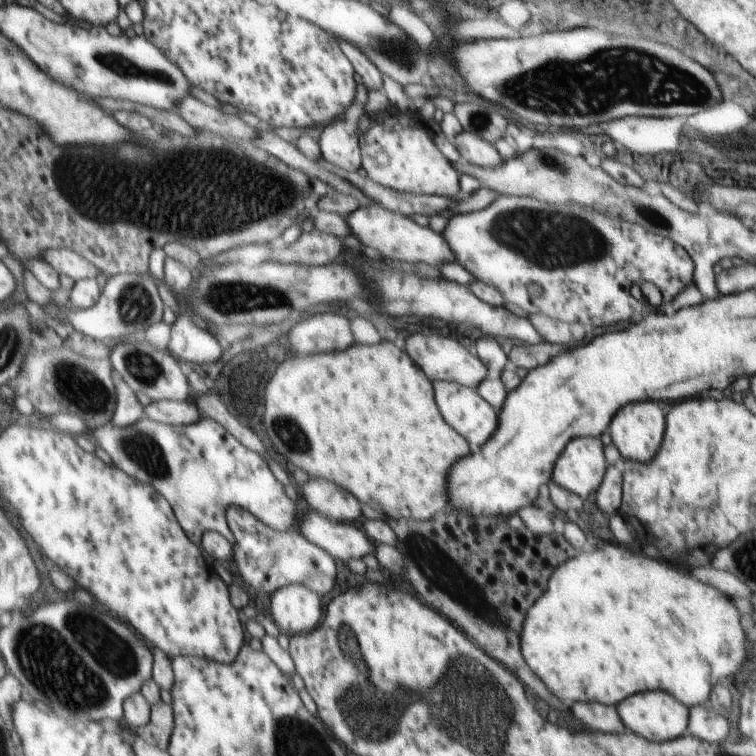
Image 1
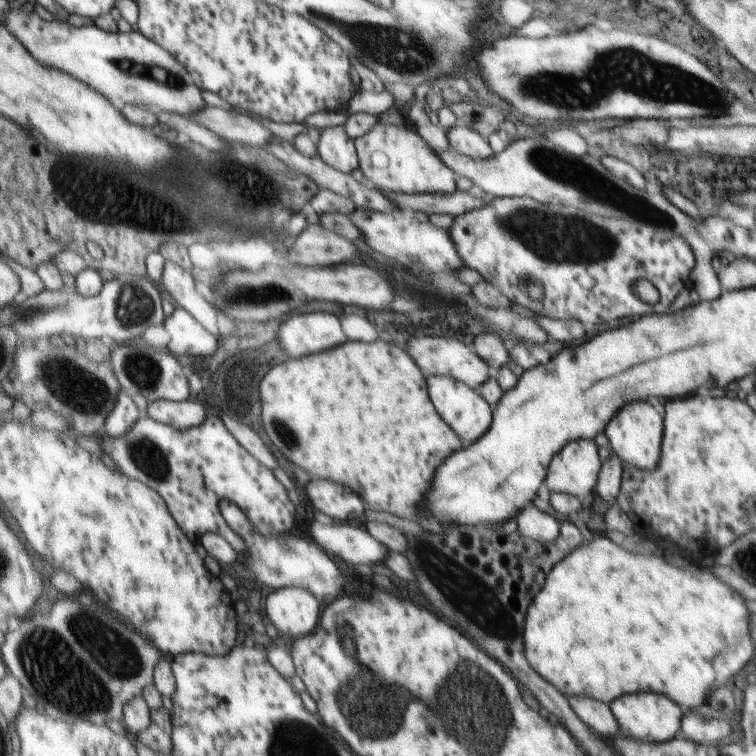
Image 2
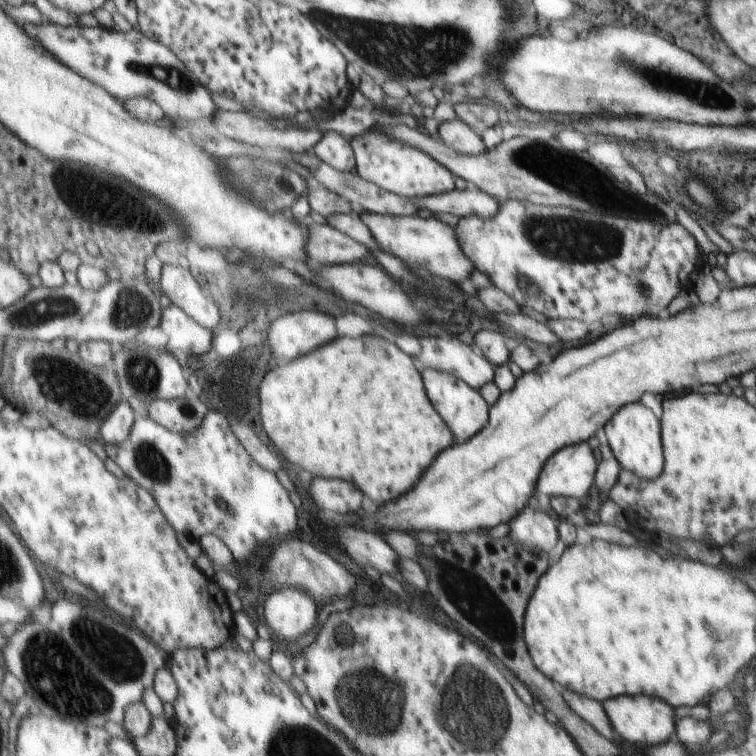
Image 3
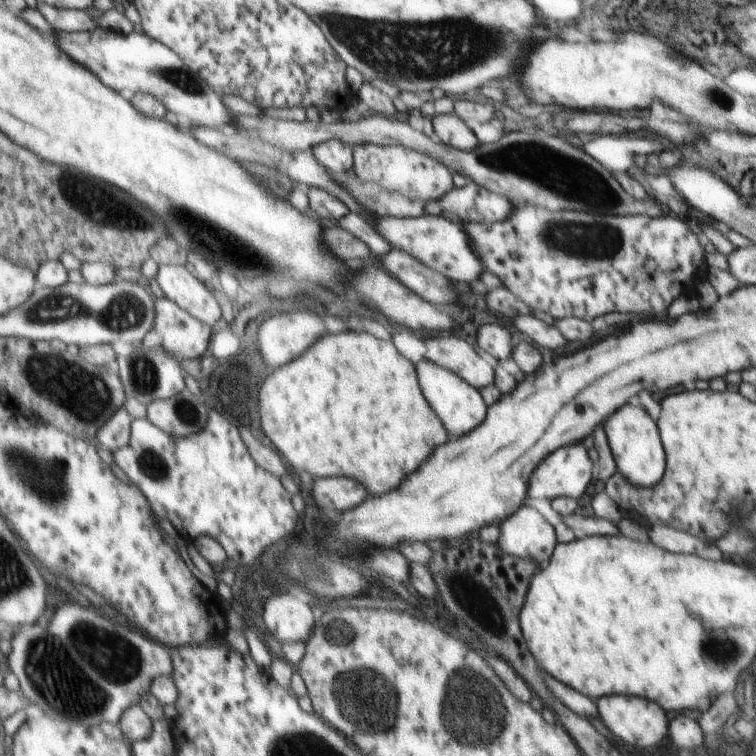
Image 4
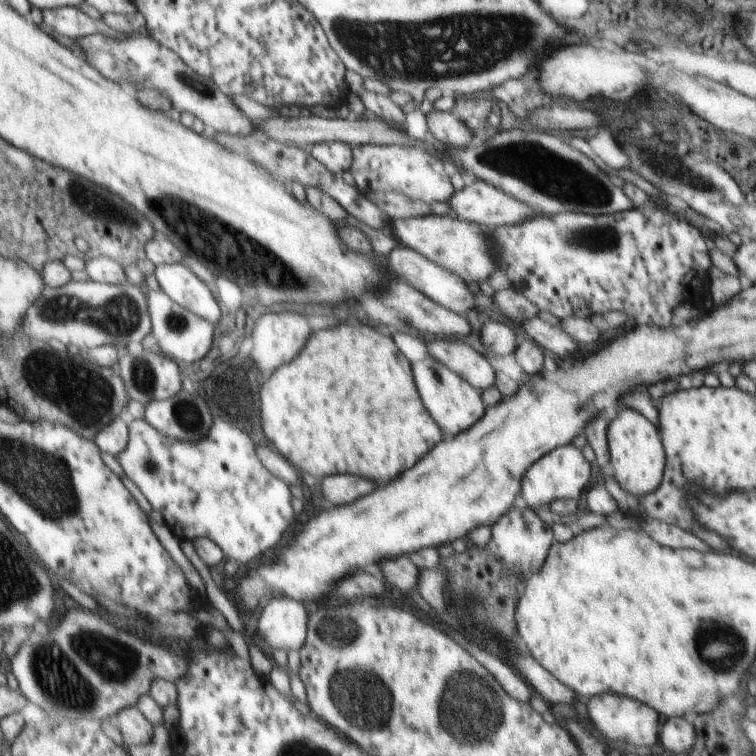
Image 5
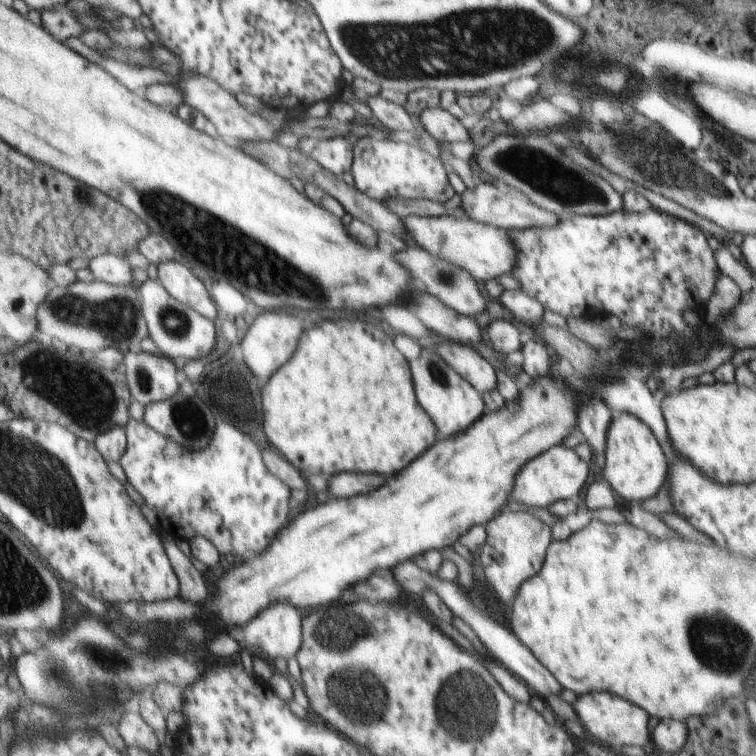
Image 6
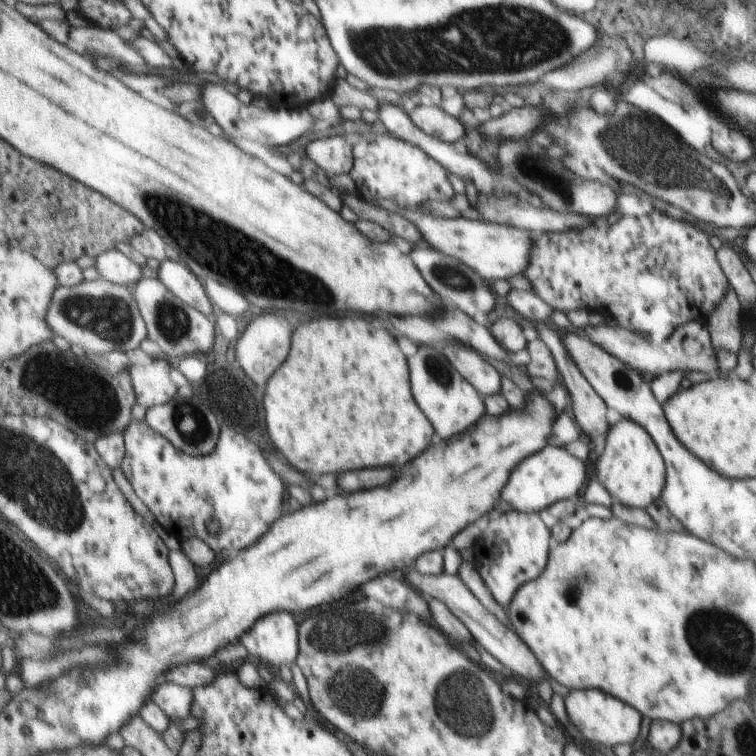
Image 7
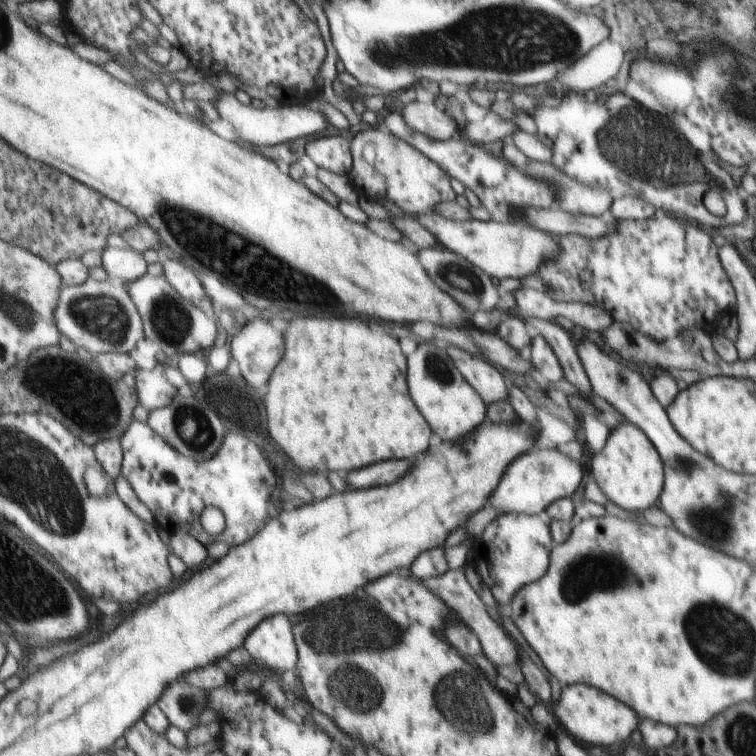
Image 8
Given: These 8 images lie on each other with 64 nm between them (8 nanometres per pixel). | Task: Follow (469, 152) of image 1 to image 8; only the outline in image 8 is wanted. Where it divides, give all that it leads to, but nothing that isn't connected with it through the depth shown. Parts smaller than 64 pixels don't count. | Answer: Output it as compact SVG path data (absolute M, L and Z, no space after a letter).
M414 101L400 112L407 126L435 141L446 141L457 129L456 122L438 105Z

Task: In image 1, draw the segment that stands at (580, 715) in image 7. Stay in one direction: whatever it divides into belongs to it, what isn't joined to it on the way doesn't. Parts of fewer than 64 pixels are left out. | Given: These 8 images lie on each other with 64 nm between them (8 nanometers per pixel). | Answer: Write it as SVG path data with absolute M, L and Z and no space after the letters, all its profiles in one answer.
M641 692L629 696L629 700L621 700L617 706L620 723L625 731L637 736L643 736L645 740L653 742L673 741L677 739L687 725L687 708L677 701L675 697L669 696L667 692Z

